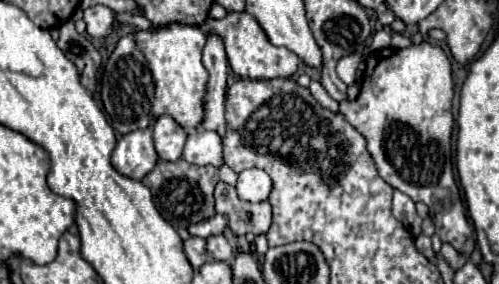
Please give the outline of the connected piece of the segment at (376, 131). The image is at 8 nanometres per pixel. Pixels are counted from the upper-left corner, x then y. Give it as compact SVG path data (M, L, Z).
M422 42L404 50L386 48L372 52L370 58L366 60L364 82L360 86L358 98L352 102L342 102L340 112L366 138L368 152L376 162L378 174L392 188L398 188L400 192L408 194L414 202L424 202L430 210L430 218L436 224L436 234L440 236L440 240L452 244L460 254L468 258L474 252L476 236L466 220L460 190L454 182L452 172L452 150L450 150L450 136L454 126L454 116L450 110L452 96L454 96L454 84L446 54L440 48Z

